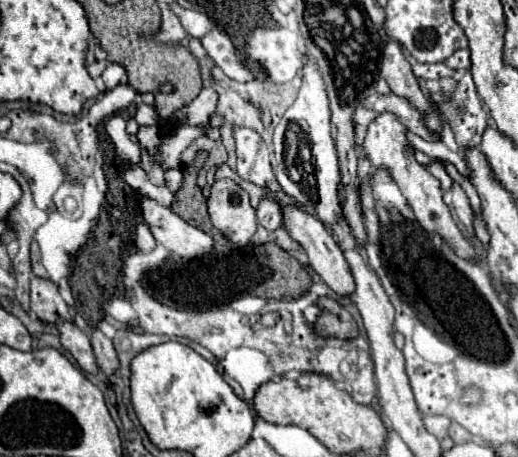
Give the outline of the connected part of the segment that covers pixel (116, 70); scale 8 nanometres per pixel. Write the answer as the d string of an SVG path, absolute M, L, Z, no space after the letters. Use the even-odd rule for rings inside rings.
M109 63L101 77L103 77L103 81L105 81L105 87L111 89L111 87L115 87L117 83L125 81L125 75L127 75L127 73L125 73L125 69L123 69L121 65L117 65L117 63Z

